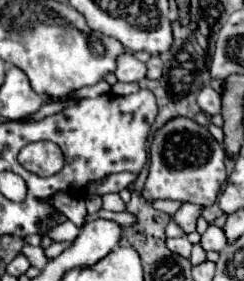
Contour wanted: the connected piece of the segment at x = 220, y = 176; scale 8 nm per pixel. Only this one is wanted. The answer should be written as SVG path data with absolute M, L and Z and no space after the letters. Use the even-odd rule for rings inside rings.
M171 118L171 122L165 122L159 130L155 130L149 160L149 176L143 188L143 196L147 200L165 198L211 206L227 180L223 146L205 126L199 126L189 118Z

